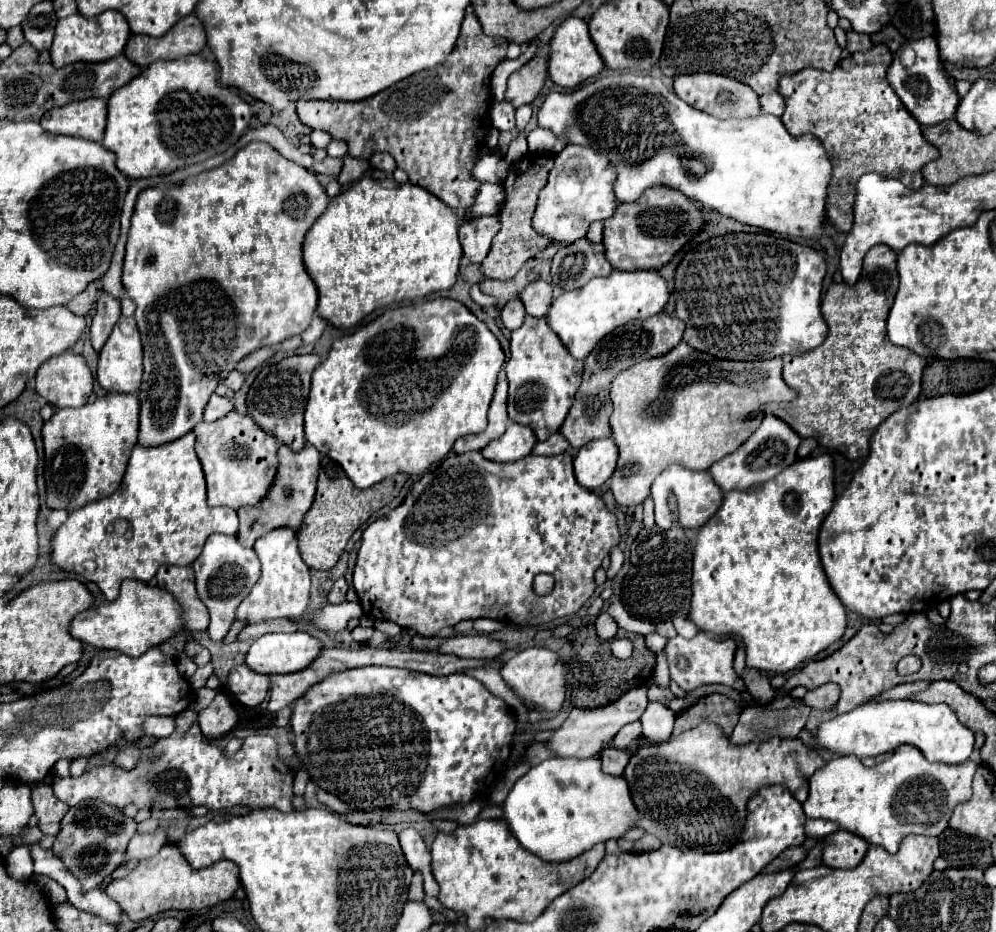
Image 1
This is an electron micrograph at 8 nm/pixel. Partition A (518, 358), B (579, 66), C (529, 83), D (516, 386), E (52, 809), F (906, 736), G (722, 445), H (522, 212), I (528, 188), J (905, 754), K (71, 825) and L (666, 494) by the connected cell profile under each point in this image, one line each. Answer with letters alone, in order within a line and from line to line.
A D
B
C
E
F
G
H I
J
K
L

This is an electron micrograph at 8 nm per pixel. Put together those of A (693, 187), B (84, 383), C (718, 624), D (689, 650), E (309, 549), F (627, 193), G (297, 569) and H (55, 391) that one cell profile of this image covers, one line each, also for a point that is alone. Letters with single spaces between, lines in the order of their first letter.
A F
B H
C
D
E
G

